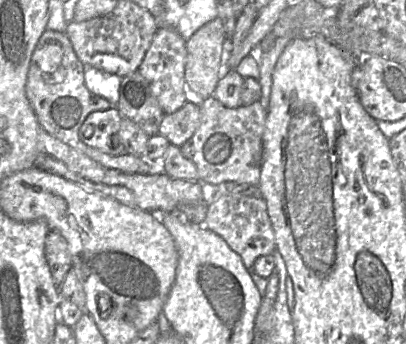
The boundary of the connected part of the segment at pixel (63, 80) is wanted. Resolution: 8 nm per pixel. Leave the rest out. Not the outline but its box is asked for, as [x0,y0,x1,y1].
[25,30,161,174]

